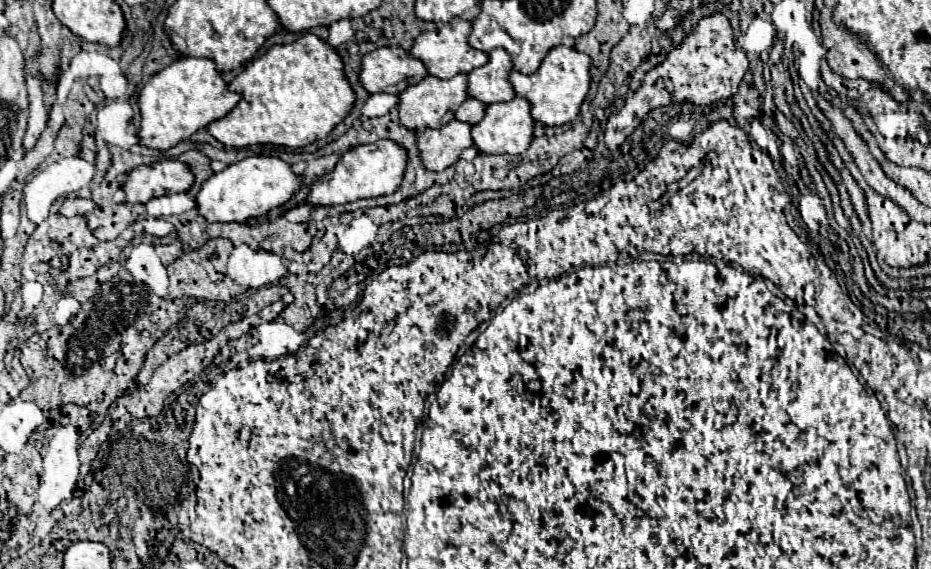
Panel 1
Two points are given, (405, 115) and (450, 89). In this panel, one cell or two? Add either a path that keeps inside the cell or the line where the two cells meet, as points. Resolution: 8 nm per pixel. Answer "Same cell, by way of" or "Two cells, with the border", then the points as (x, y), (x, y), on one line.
Same cell, by way of (428, 100)

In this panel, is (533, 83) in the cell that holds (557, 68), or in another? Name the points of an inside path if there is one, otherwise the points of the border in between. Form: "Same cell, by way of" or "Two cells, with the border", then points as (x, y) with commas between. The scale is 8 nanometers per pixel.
Same cell, by way of (544, 76)

